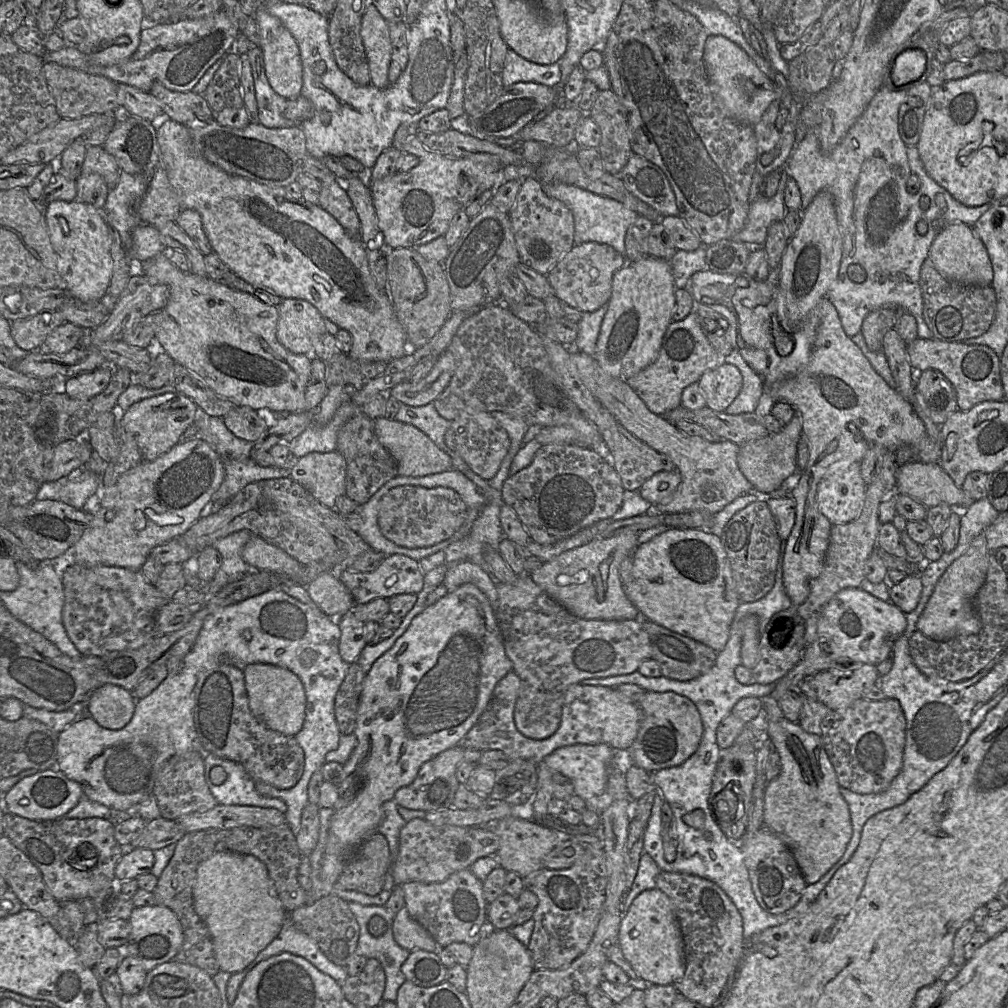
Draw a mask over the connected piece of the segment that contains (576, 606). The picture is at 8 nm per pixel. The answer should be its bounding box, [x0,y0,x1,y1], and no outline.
[531,531,640,620]

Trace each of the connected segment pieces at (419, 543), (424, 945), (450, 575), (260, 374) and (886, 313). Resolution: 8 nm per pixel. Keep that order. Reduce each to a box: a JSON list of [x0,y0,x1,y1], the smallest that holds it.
[[378,486,468,548],[392,907,440,954],[443,561,499,616],[141,251,312,414],[861,308,895,351]]

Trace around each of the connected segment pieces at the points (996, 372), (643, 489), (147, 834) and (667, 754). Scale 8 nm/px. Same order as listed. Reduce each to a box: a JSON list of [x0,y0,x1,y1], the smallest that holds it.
[[906,338,1005,411],[639,471,681,505],[130,817,186,850],[629,691,703,772]]

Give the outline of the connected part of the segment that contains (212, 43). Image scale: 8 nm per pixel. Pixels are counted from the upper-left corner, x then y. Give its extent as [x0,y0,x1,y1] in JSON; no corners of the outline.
[42,9,239,92]

